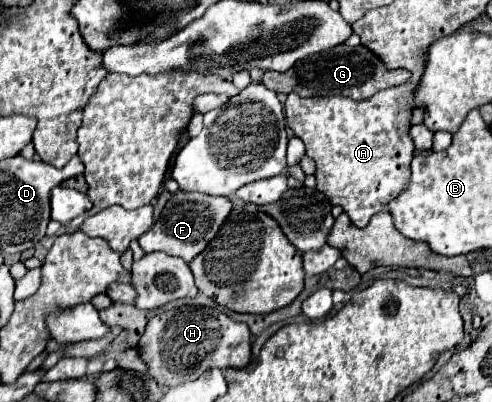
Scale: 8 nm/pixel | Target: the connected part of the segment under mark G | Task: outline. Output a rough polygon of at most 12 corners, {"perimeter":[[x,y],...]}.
{"perimeter":[[339,45],[263,85],[301,97],[355,101],[411,79],[367,47]]}

